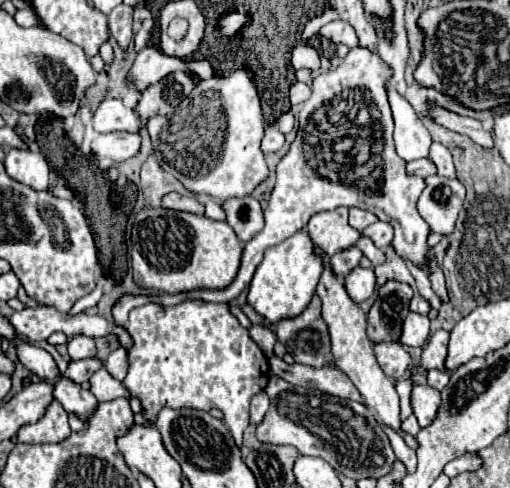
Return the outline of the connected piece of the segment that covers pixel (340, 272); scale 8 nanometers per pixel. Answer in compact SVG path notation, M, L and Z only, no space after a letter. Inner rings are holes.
M353 245L353 247L349 247L349 249L337 251L337 253L329 259L329 263L331 263L333 273L335 273L337 277L345 277L353 267L359 265L361 257L363 257L363 253Z

